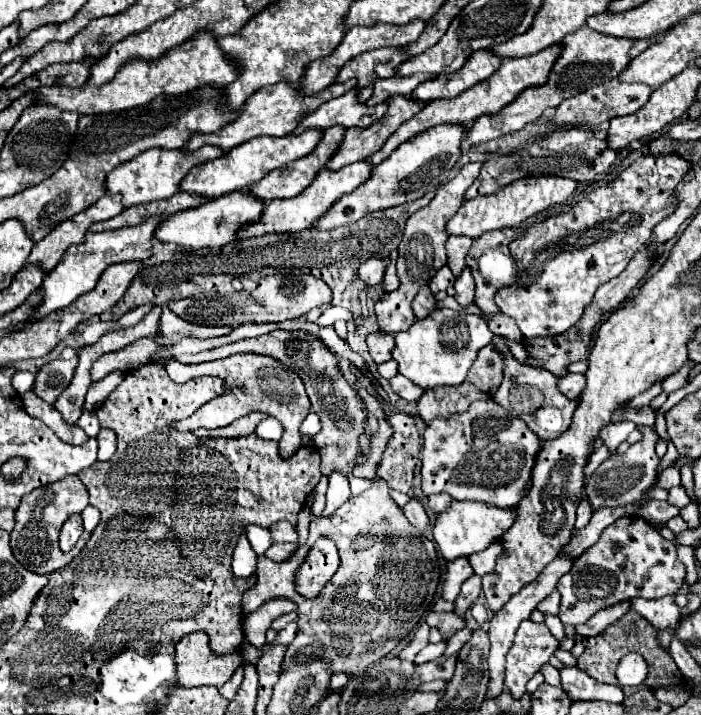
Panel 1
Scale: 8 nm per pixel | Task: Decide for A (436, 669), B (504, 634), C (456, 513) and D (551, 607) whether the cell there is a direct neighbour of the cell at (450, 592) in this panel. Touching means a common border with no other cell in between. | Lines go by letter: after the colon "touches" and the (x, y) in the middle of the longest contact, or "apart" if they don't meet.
A: apart
B: apart
C: touches (457, 557)
D: apart

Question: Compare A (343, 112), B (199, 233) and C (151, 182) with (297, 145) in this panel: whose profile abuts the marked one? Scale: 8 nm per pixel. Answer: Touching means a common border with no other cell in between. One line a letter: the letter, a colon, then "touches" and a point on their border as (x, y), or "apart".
A: touches (308, 128)
B: touches (228, 193)
C: touches (196, 165)

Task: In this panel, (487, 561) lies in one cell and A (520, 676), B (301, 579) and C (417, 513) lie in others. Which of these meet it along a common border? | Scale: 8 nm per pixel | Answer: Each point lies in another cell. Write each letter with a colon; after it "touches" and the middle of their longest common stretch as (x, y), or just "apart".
A: apart
B: apart
C: apart

